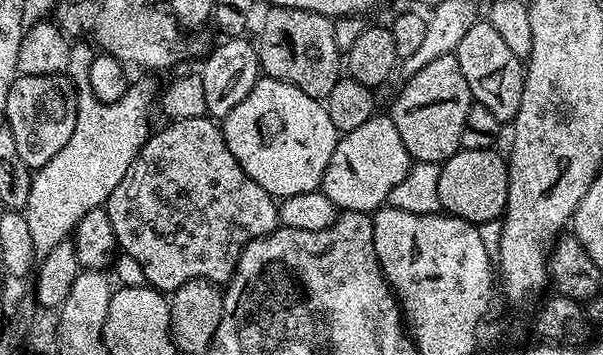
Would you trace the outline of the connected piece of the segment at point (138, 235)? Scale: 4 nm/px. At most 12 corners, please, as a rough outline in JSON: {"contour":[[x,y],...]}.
{"contour":[[216,119],[173,120],[103,205],[146,285],[224,286],[279,227]]}

